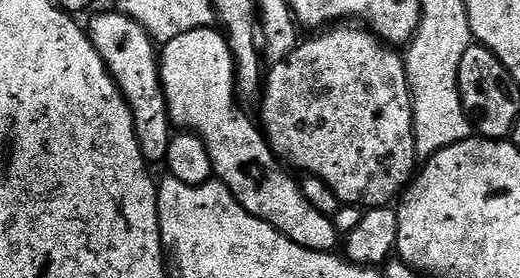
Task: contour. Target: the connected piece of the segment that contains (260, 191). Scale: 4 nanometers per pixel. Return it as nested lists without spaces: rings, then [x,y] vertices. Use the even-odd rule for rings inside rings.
[[[195,27],[191,31],[180,31],[177,37],[162,44],[159,80],[172,124],[203,142],[209,151],[209,161],[213,161],[214,178],[226,185],[249,214],[273,225],[273,229],[289,237],[289,241],[305,249],[334,252],[338,243],[340,246],[341,236],[331,216],[309,205],[309,197],[305,197],[300,180],[294,179],[296,176],[271,150],[256,120],[252,116],[251,120],[239,108],[235,100],[235,57],[218,30]]]

